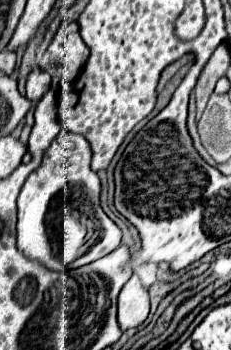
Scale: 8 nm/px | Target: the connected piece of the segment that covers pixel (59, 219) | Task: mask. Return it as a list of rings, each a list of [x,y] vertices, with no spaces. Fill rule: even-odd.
[[[64,129],[48,147],[42,165],[28,175],[18,195],[18,247],[26,257],[36,257],[36,261],[42,261],[48,269],[68,271],[82,267],[114,251],[122,241],[120,227],[100,207],[100,177],[90,163],[92,149],[86,137]],[[24,221],[30,243],[20,245]],[[68,235],[74,235],[76,251],[74,247],[66,249]]]

